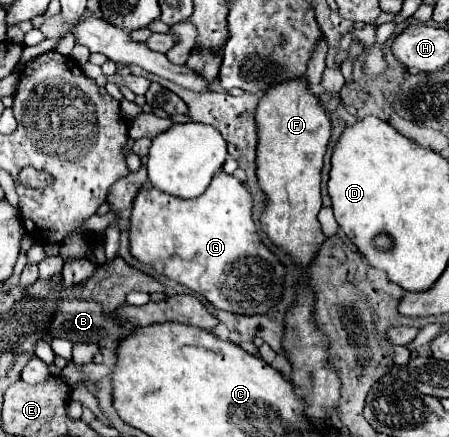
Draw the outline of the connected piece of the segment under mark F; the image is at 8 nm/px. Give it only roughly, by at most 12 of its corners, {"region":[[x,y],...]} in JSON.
{"region":[[305,79],[267,89],[261,227],[307,263],[323,241],[331,121]]}

